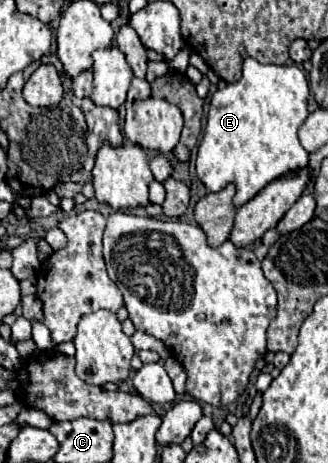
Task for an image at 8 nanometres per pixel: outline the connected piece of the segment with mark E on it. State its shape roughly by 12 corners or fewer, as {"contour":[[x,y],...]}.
{"contour":[[247,57],[211,95],[197,153],[239,207],[307,165],[297,65]]}

